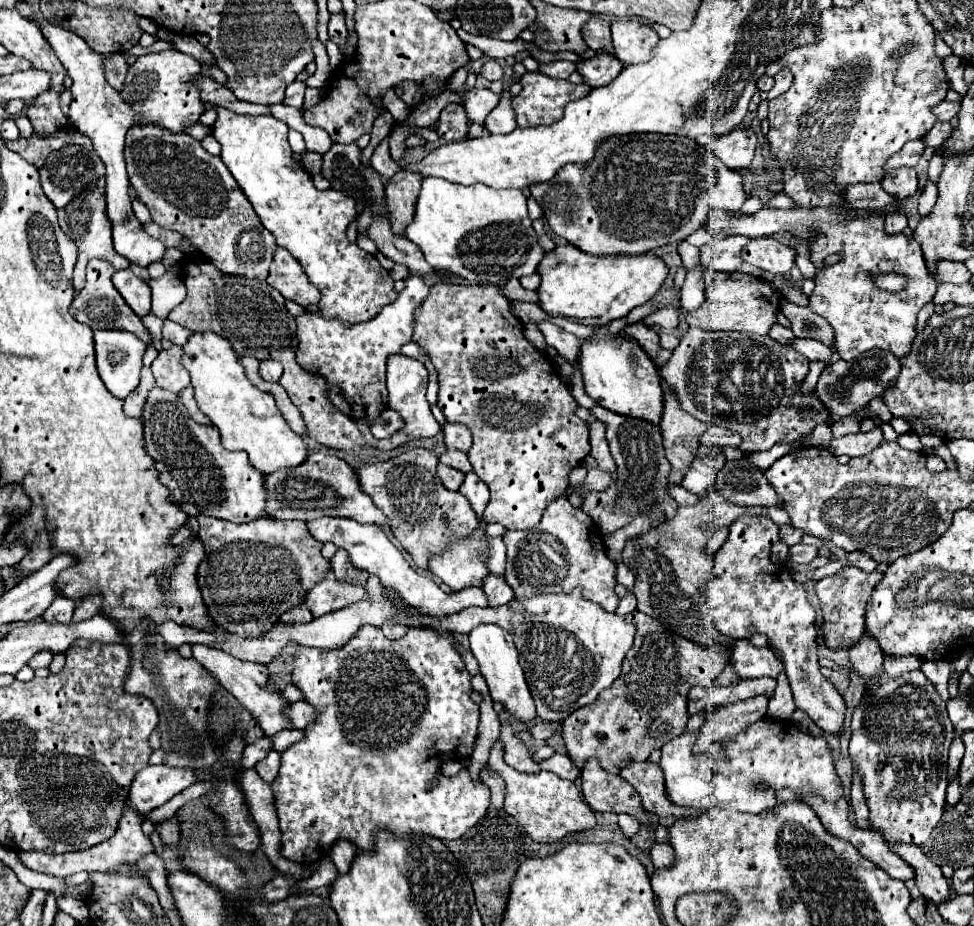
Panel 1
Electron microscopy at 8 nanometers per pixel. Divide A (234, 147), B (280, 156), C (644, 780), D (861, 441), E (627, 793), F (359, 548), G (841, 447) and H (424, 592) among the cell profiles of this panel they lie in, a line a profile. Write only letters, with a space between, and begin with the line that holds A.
A B
C
D G
E
F H

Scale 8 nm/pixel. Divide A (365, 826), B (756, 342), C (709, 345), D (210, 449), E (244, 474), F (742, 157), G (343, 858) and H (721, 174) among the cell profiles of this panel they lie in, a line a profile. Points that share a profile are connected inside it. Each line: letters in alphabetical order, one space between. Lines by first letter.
A
B C
D E
F
G
H

